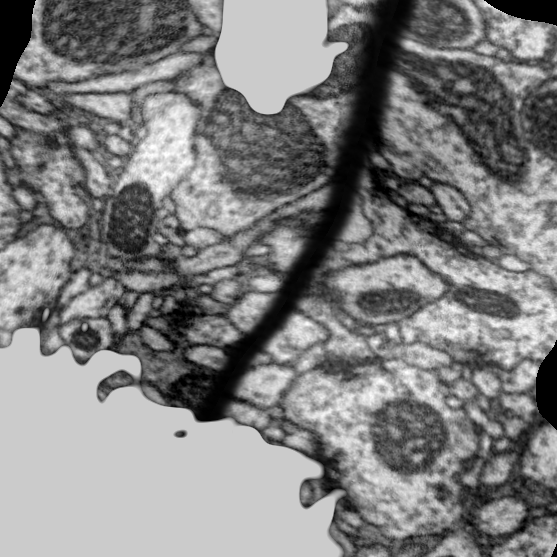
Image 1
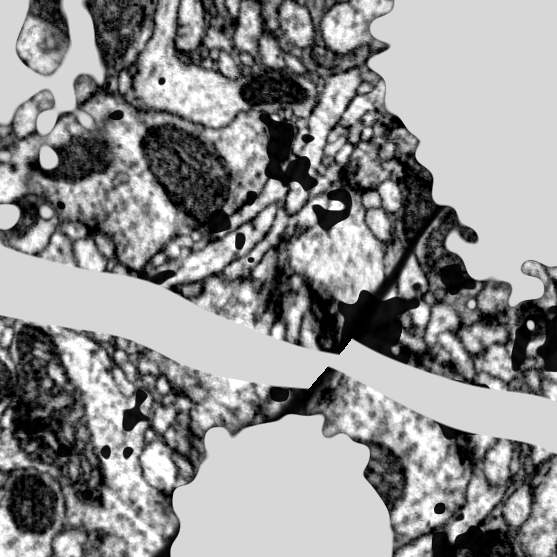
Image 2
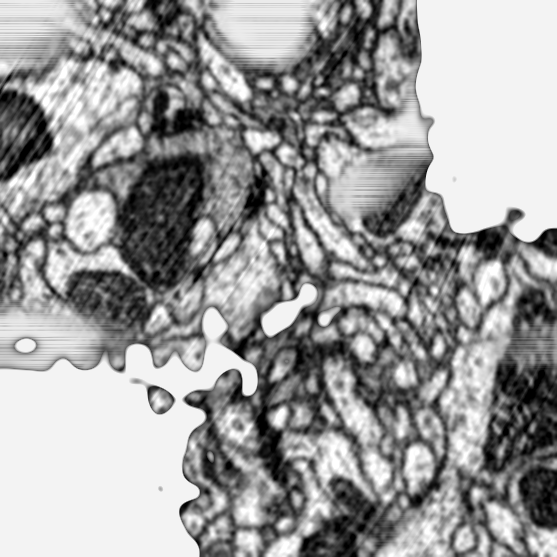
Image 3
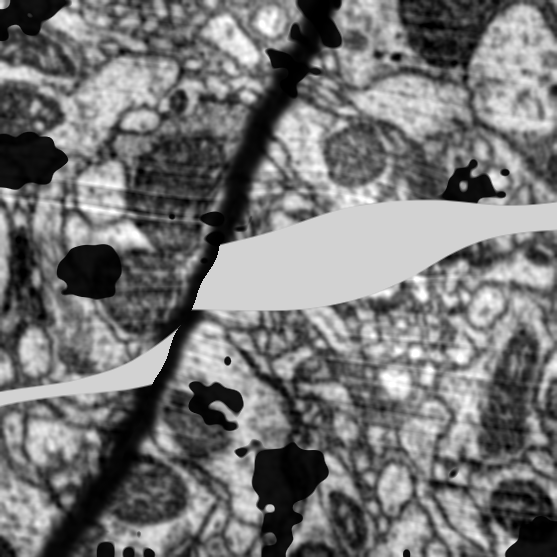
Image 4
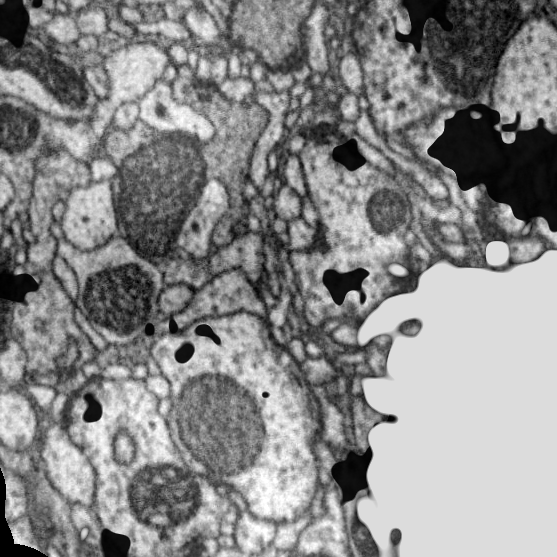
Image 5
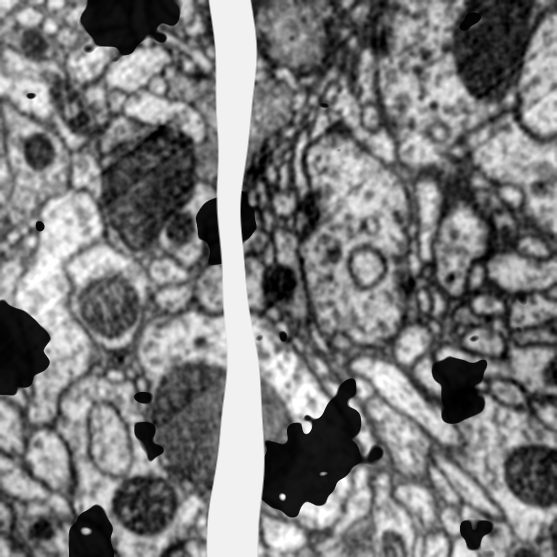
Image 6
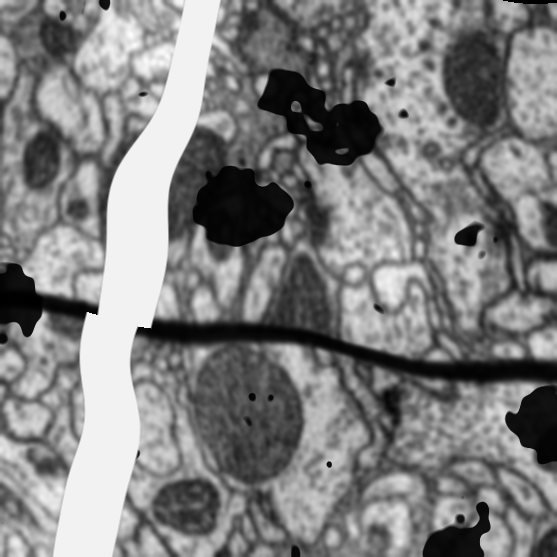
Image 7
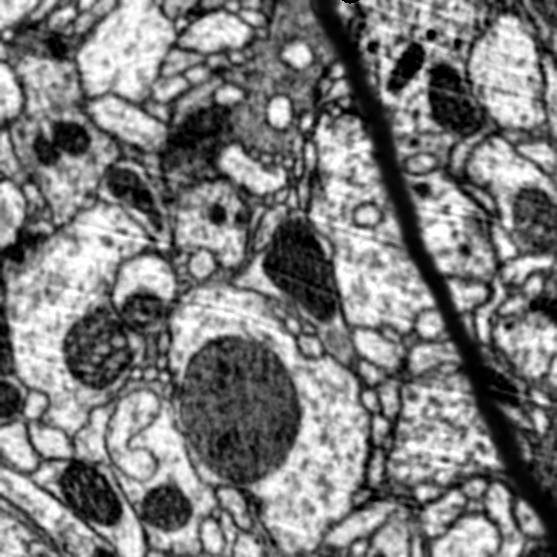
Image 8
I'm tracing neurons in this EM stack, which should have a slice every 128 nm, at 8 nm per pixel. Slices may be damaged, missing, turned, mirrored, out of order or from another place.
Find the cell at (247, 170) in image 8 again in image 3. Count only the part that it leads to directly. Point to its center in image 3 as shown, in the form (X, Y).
(339, 244)

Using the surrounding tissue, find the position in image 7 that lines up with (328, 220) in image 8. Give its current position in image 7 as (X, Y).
(340, 257)

